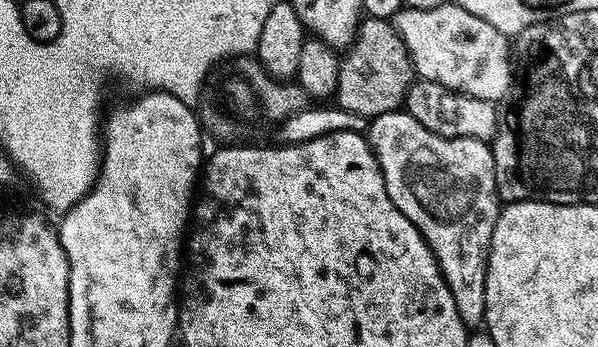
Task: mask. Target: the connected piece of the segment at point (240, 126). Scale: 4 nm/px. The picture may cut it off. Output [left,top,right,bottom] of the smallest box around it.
[196,55,308,142]

